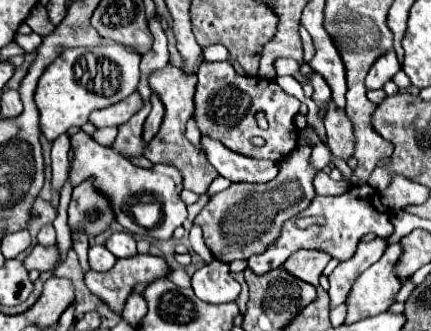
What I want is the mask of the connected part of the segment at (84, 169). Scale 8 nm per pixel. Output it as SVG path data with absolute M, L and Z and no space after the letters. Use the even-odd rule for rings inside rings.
M78 131L70 137L70 147L74 153L74 161L72 161L72 171L70 171L70 183L78 185L78 181L92 177L98 183L98 189L108 193L114 209L116 209L116 221L128 229L130 233L138 233L138 235L148 235L156 241L166 241L172 237L174 229L180 227L186 221L186 203L180 199L180 191L182 191L182 177L180 171L172 165L154 165L152 169L142 169L136 167L132 163L128 163L128 159L115 152L112 148L100 145L98 141L94 141L88 133ZM140 199L156 199L156 203L160 203L162 207L162 223L154 229L146 229L140 227L134 221L132 215L132 205L140 203Z

